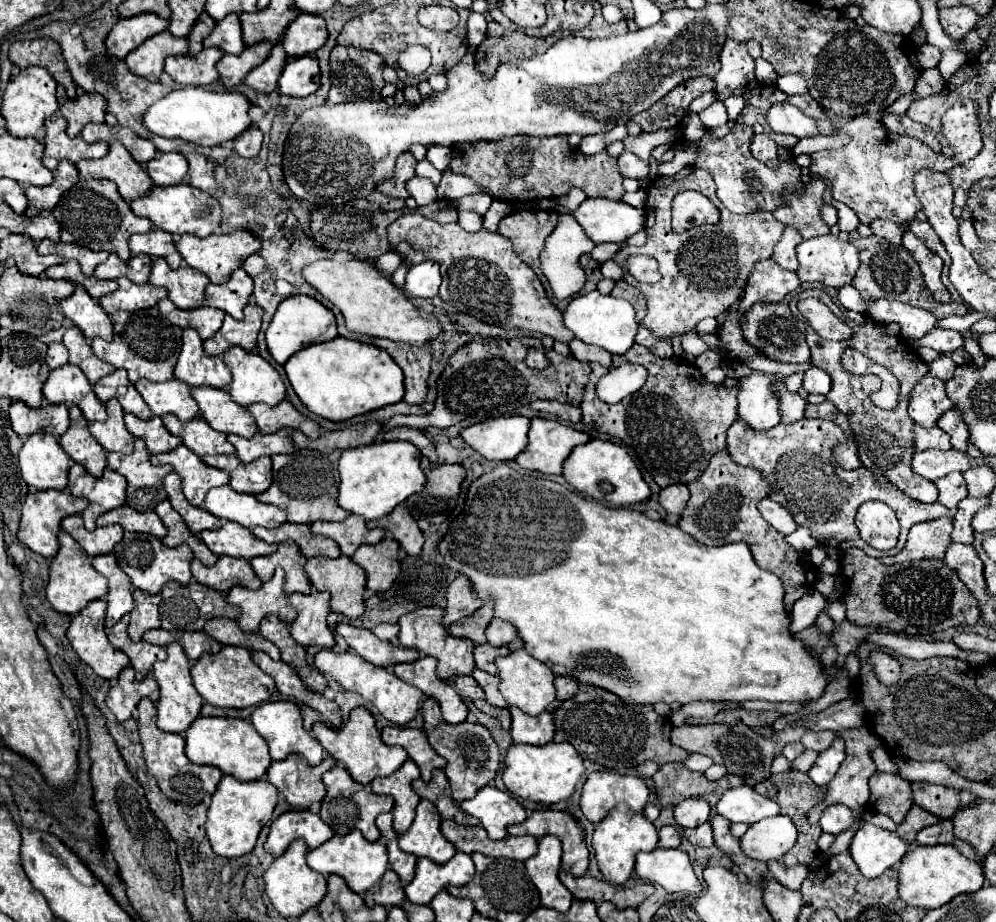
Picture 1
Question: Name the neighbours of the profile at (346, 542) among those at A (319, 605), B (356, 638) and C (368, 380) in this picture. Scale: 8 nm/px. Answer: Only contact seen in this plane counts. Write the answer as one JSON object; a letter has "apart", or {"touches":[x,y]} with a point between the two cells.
{"A":"apart","B":"apart","C":"apart"}

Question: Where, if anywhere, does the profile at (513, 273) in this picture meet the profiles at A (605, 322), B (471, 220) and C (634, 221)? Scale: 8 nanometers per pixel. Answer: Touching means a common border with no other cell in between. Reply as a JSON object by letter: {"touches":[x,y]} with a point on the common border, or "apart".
{"A":{"touches":[567,327]},"B":{"touches":[467,231]},"C":"apart"}

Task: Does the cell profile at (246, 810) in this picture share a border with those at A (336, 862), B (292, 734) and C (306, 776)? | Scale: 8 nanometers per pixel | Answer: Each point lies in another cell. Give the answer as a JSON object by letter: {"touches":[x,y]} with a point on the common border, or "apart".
{"A":"apart","B":"apart","C":{"touches":[273,785]}}

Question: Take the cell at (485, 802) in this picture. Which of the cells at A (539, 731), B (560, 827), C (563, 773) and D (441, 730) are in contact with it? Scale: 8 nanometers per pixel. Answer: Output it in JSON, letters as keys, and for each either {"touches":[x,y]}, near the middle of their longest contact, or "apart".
{"A":"apart","B":{"touches":[514,823]},"C":{"touches":[512,795]},"D":{"touches":[476,793]}}

